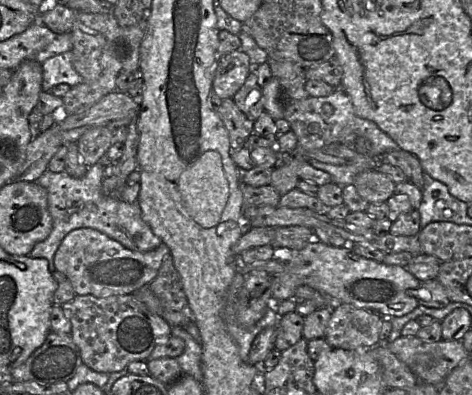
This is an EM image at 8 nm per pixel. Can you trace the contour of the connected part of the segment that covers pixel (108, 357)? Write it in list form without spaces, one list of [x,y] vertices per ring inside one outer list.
[[[134,294],[97,297],[76,295],[61,308],[70,321],[70,336],[79,349],[82,363],[101,373],[120,372],[133,361],[147,361],[154,347],[171,336],[172,326],[162,317],[153,314]]]

